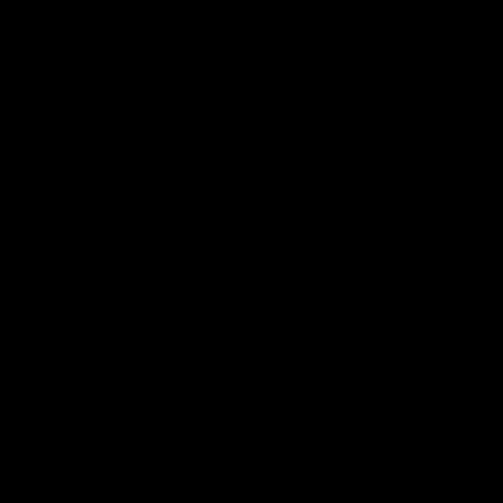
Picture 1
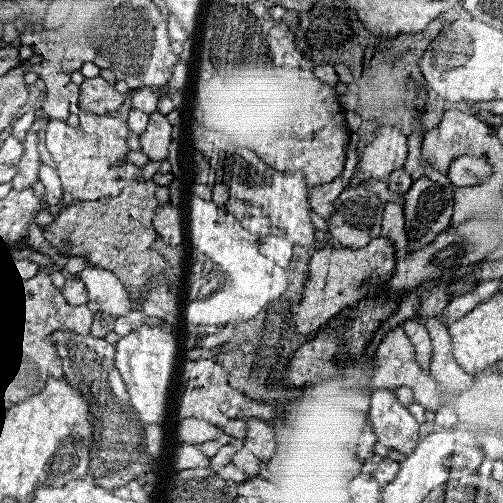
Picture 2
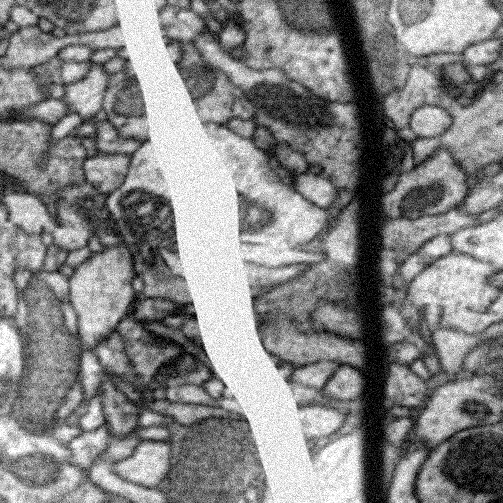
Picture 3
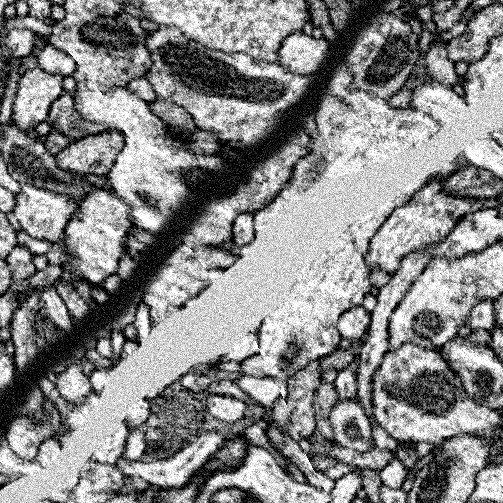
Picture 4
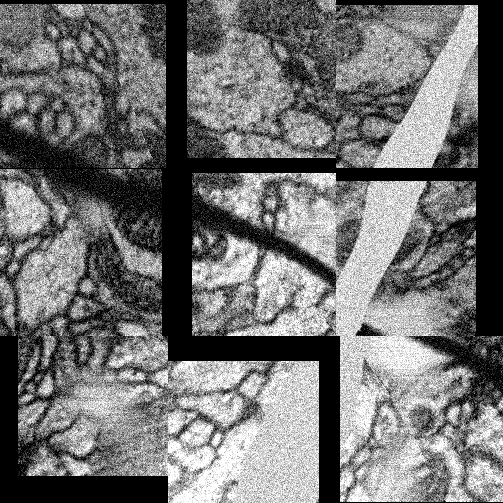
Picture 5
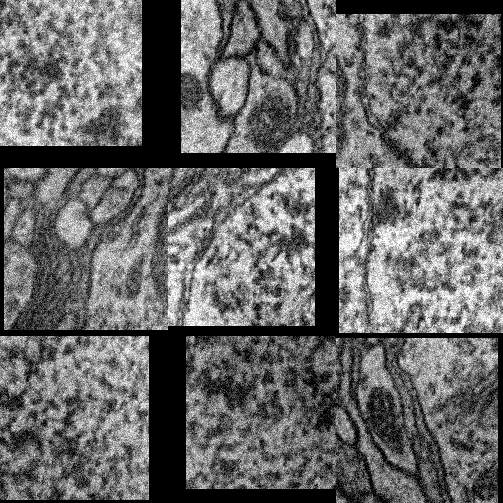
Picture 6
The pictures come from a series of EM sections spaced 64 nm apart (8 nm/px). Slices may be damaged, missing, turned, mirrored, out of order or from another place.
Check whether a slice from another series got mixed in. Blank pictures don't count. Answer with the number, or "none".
6

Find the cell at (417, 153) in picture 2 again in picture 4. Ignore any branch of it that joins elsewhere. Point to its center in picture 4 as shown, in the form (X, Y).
(243, 101)

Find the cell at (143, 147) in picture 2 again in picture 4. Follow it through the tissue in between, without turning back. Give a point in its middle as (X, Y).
(37, 90)

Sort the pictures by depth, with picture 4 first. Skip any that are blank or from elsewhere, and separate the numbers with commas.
4, 5, 3, 2

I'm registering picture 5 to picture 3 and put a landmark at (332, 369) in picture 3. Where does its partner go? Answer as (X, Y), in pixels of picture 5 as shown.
(184, 420)

